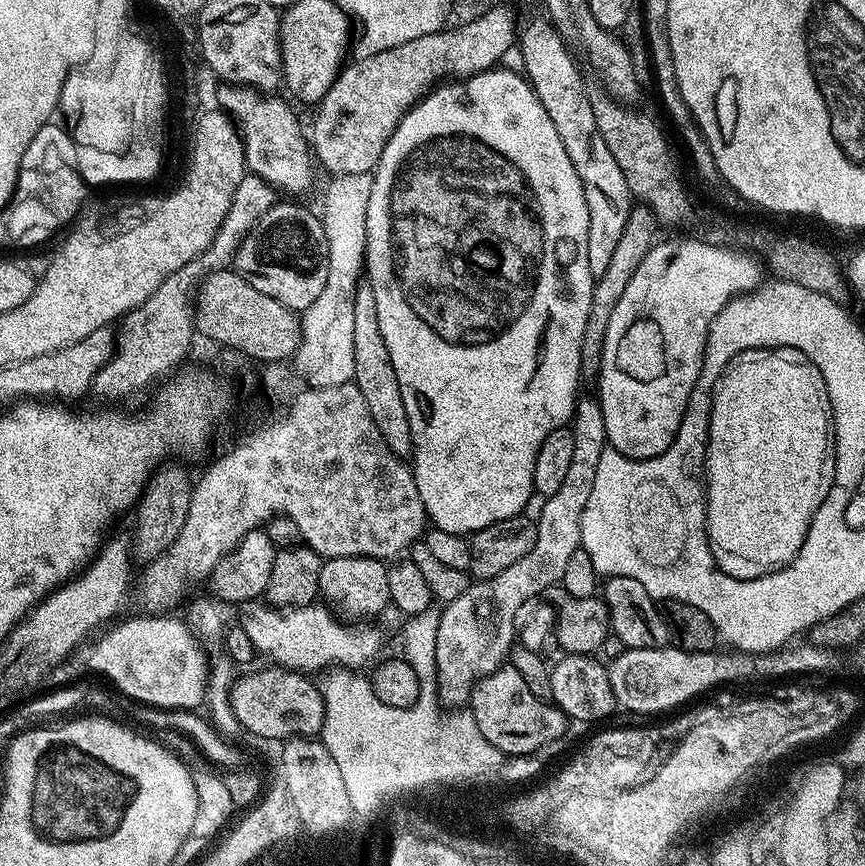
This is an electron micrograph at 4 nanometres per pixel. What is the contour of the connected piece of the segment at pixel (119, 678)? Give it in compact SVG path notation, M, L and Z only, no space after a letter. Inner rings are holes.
M144 614L133 620L121 619L110 632L106 633L88 652L88 664L104 676L120 692L132 700L153 704L156 708L196 708L205 703L208 694L208 673L210 660L195 633L183 619L175 620L172 614Z

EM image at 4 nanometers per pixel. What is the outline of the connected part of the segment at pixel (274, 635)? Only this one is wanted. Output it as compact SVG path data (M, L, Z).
M250 600L239 609L238 626L246 630L246 638L250 638L261 657L269 656L273 665L290 668L293 672L313 674L319 668L328 670L333 666L351 670L364 670L360 669L364 667L367 669L381 655L379 652L384 640L380 637L379 630L367 628L364 625L367 623L364 622L349 623L352 625L347 628L339 615L332 616L331 607L328 609L323 606L328 607L323 603L313 602L283 612L267 602Z

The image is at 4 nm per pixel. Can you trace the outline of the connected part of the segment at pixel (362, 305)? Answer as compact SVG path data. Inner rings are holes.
M361 282L354 294L354 382L358 390L362 390L362 399L366 401L366 407L370 410L370 418L374 418L374 426L378 426L378 434L382 434L389 450L394 456L407 457L412 451L410 418L406 418L406 402L402 402L398 374L394 374L394 362L390 362L390 350L386 350L382 330L378 327L378 302L374 302L374 290L367 282Z

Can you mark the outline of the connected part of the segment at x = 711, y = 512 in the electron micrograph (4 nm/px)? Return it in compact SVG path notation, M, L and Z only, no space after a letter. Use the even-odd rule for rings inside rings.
M751 348L739 352L724 368L712 391L712 403L708 417L708 458L706 461L706 527L708 544L712 547L712 557L718 567L730 577L738 580L752 580L769 576L792 561L800 552L802 542L808 533L810 522L822 506L830 486L834 482L834 462L836 461L836 438L832 427L832 409L828 394L824 391L824 379L810 361L797 348Z

